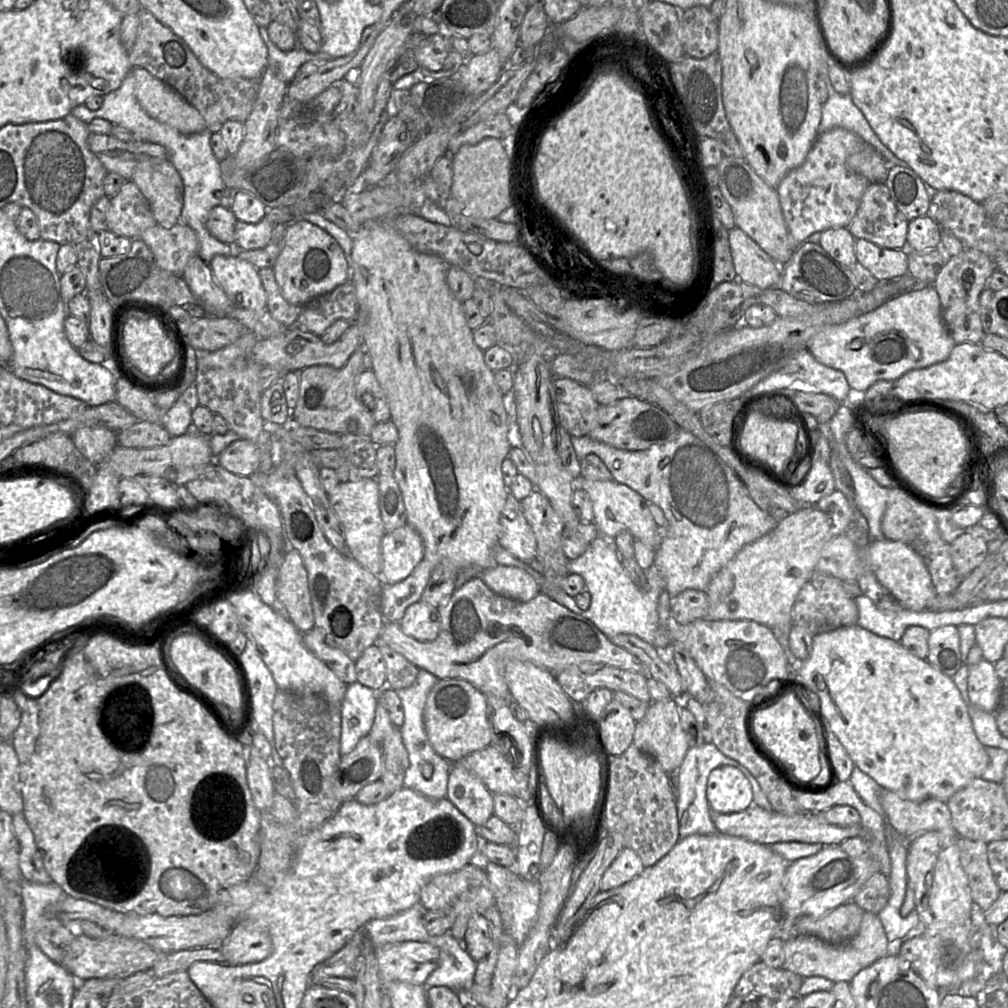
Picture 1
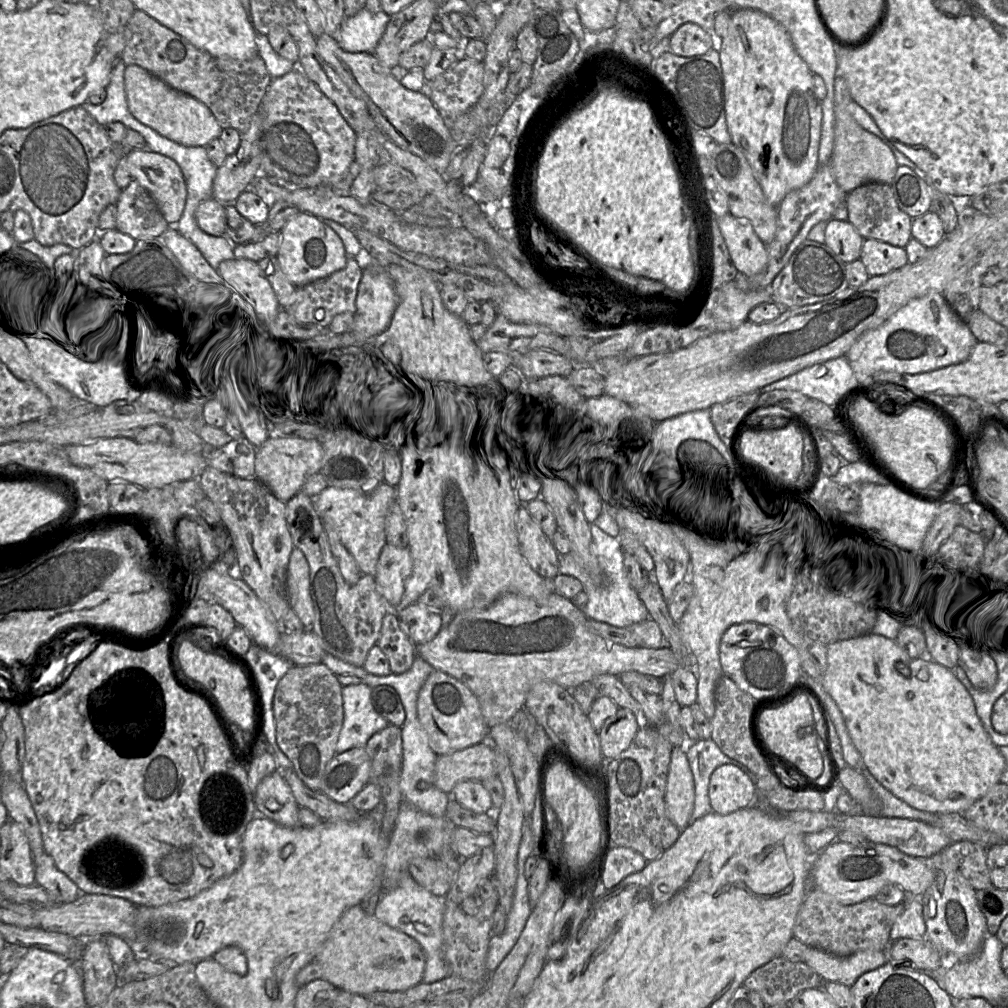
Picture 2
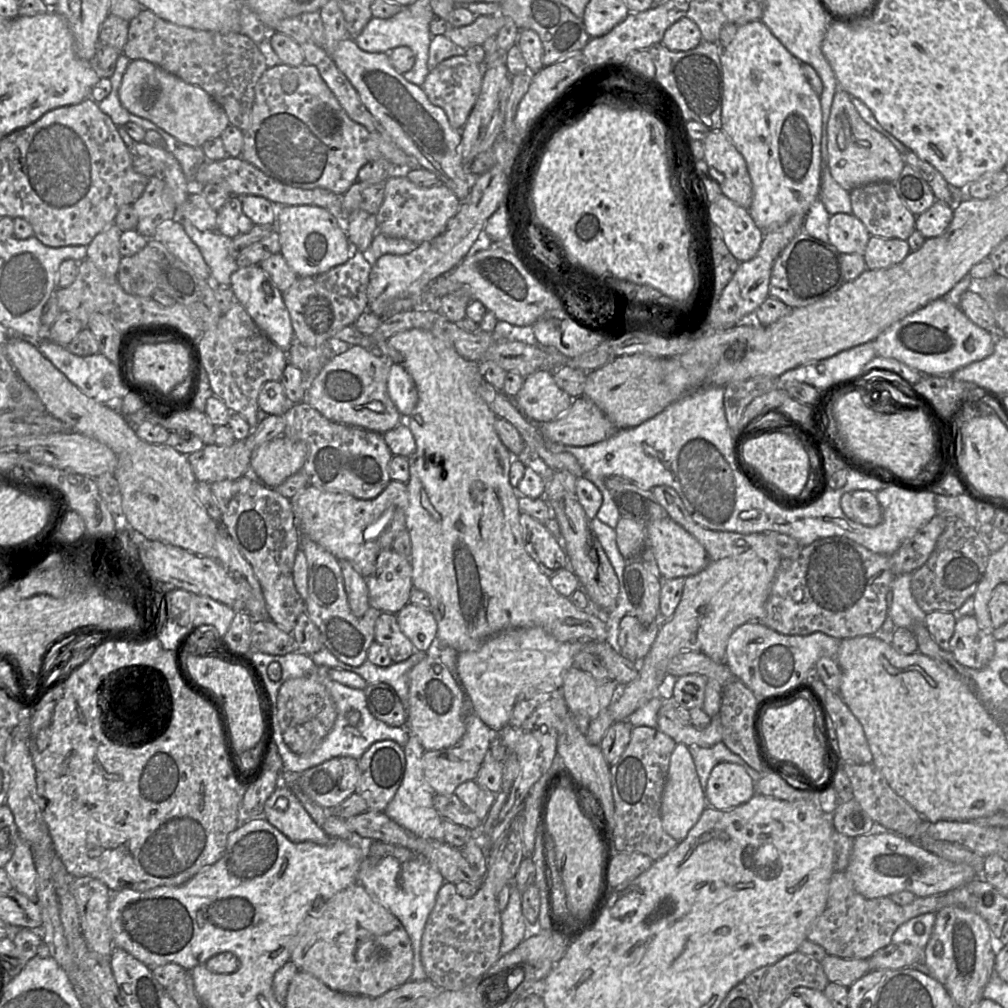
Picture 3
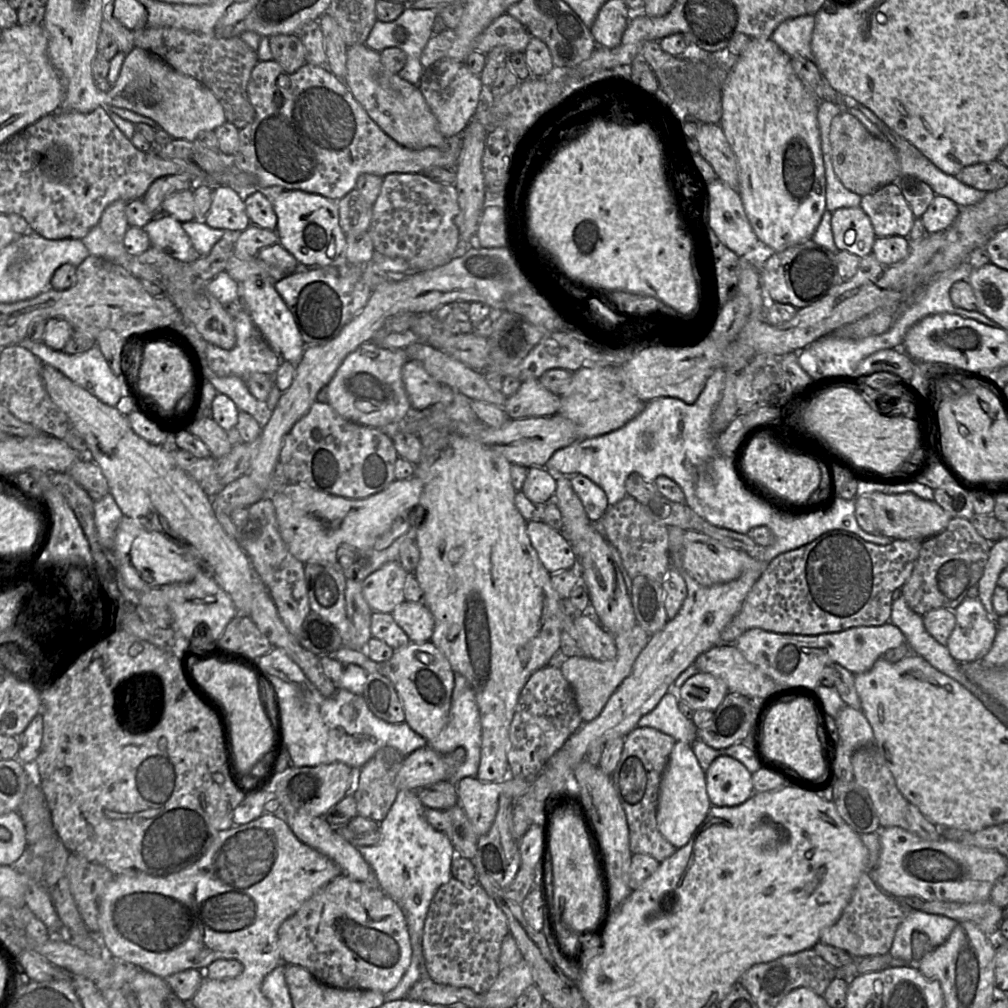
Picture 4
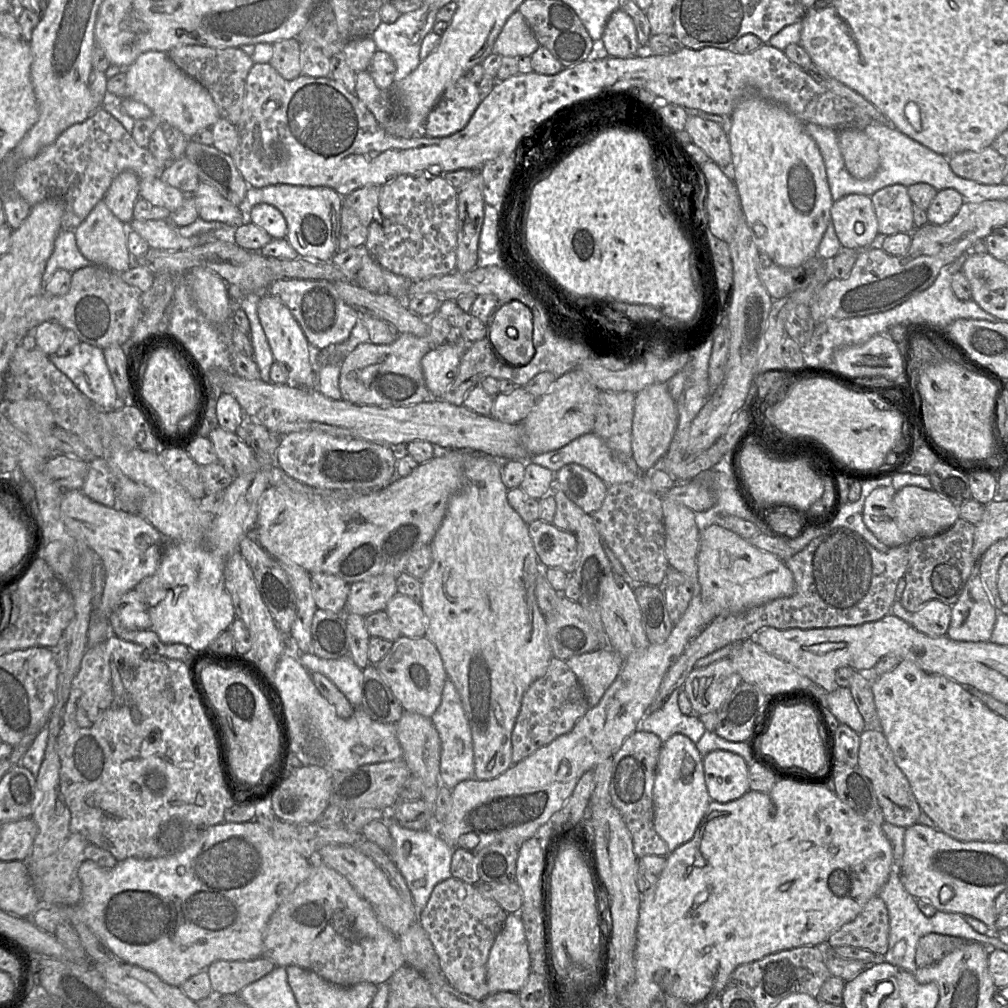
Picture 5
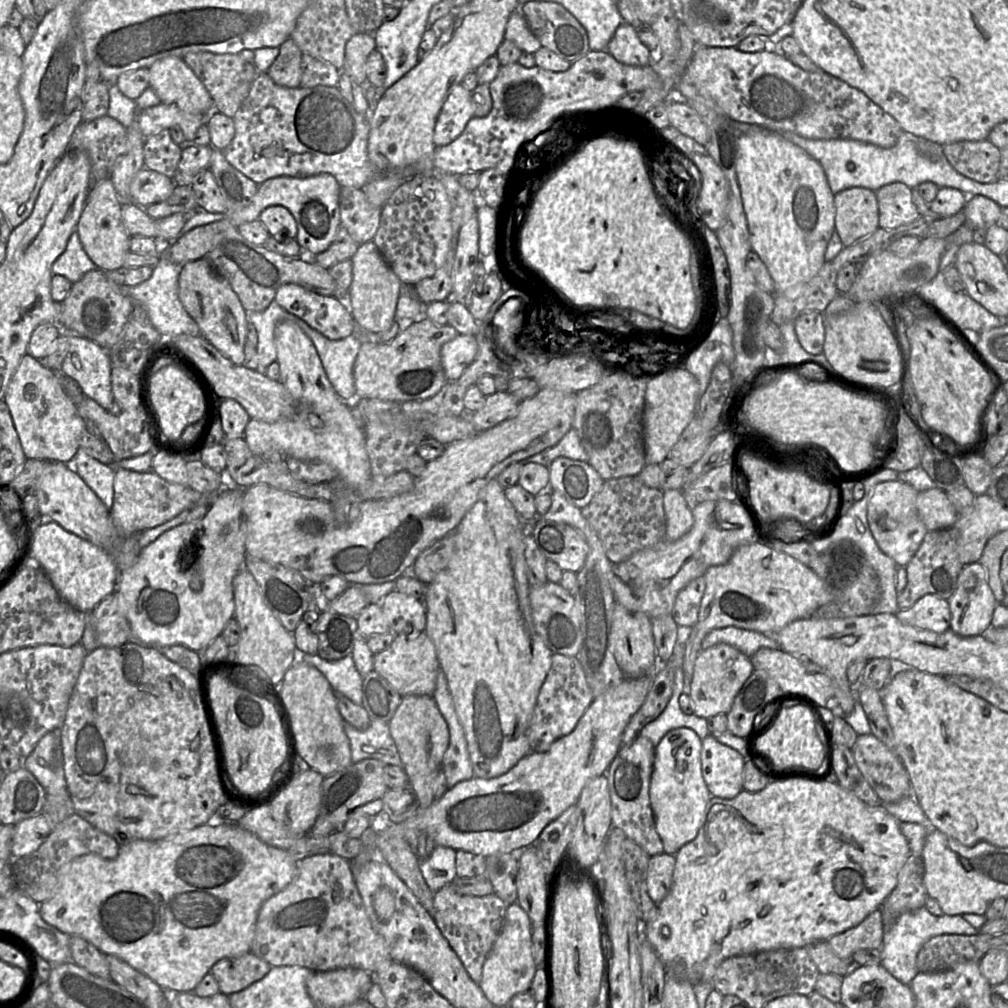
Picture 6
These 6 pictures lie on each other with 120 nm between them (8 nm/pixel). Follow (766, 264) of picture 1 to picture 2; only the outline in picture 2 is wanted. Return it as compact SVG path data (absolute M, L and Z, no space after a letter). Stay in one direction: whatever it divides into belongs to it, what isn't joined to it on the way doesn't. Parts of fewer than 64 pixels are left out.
M730 213L719 217L717 222L738 272L746 276L760 273L767 264L768 253L752 225Z

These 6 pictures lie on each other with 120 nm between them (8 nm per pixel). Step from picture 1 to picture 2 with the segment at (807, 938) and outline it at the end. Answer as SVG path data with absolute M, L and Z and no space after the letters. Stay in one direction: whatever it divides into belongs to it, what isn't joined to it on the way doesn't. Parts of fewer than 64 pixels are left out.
M808 947L804 957L804 962L822 980L841 983L849 988L862 974L882 966L887 961L887 950L865 950L839 957L814 947Z

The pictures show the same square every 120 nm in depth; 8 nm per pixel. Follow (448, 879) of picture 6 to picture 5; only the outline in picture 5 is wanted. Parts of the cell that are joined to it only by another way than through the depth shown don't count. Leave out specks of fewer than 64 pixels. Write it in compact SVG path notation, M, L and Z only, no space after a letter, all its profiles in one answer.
M388 808L383 810L385 812L380 821L387 826L394 843L390 859L403 876L411 893L417 915L420 915L435 886L452 876L451 860L454 849L449 847L439 835L426 830L417 831L400 826L392 819Z

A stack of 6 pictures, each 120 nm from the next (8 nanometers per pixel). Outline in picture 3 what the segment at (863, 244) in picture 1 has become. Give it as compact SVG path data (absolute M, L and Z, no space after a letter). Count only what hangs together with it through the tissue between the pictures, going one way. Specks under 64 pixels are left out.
M870 235L863 258L867 269L878 270L899 264L910 252L907 240Z

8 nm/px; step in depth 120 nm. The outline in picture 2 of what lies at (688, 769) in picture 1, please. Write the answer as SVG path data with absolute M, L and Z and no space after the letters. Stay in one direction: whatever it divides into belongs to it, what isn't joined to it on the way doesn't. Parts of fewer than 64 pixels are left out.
M700 739L688 742L685 752L693 774L695 786L694 808L690 823L712 812L708 795L710 776L713 771L725 764L732 764L745 772L752 782L757 784L757 777L742 763L727 757L712 740Z

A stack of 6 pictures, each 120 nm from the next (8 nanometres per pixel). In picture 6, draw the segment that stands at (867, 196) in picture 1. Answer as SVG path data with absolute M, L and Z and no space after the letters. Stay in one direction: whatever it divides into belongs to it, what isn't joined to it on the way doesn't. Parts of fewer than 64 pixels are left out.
M904 183L887 184L875 193L880 228L894 229L919 218L920 214L912 201L912 189Z

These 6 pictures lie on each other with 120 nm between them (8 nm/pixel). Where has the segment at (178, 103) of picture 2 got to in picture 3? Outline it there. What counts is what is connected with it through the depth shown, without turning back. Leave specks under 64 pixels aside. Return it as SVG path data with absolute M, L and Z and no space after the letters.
M131 60L118 89L121 105L130 113L147 119L159 128L191 147L201 147L210 139L220 137L230 124L225 110L202 88L186 83L179 77L146 60Z

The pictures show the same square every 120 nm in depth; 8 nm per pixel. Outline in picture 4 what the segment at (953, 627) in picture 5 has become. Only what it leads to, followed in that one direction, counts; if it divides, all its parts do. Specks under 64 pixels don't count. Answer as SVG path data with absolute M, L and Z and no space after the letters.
M966 598L953 610L956 617L956 625L949 637L947 649L950 655L958 663L981 661L990 651L995 640L998 627L993 622L981 601L977 598Z

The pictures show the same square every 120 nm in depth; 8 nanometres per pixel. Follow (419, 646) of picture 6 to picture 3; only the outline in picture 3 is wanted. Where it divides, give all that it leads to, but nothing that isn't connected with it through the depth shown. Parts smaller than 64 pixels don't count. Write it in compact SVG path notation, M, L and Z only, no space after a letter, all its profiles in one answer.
M438 645L426 651L427 656L409 672L408 729L418 738L425 751L458 745L465 733L463 703L465 692L455 681L438 654Z

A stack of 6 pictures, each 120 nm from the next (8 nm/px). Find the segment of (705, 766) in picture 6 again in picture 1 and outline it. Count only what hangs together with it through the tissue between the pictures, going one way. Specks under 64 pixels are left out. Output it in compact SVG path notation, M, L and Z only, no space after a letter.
M729 765L710 772L706 797L711 810L721 814L741 812L753 804L750 782L739 769Z

